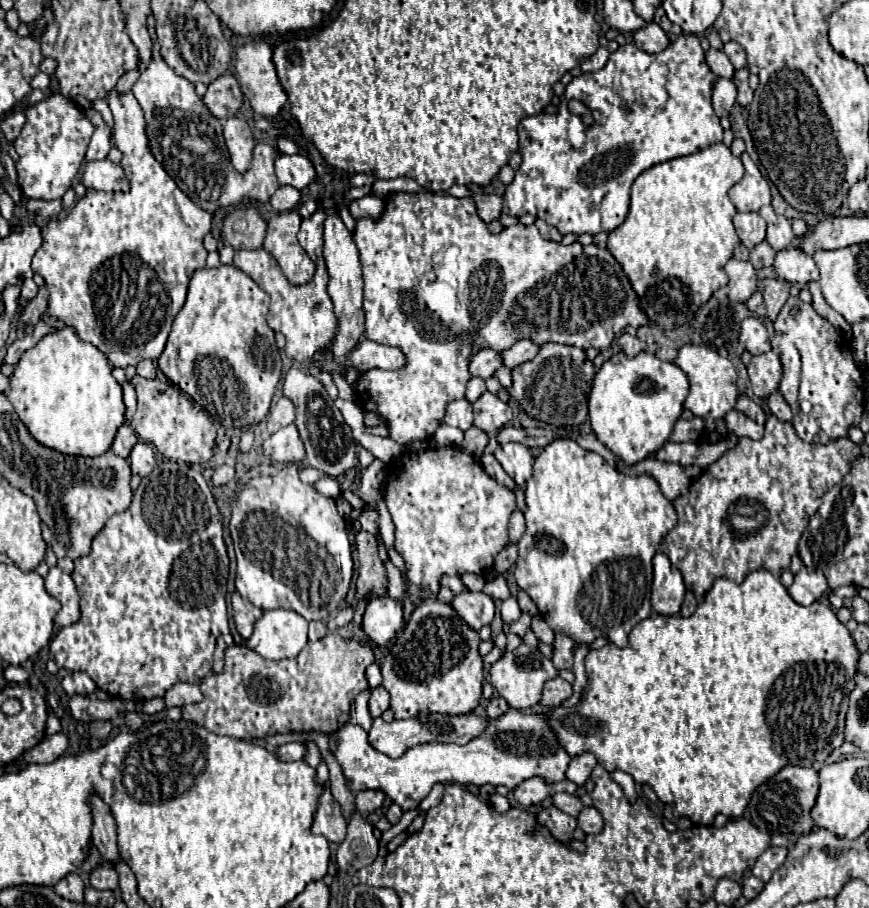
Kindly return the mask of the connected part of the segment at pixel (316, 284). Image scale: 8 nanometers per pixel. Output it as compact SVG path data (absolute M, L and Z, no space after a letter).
M320 206L310 218L302 220L302 226L300 226L300 228L304 228L304 236L310 236L310 248L308 248L306 254L310 256L312 262L316 262L316 274L308 284L301 286L291 285L286 276L282 274L280 266L272 264L272 256L268 252L264 252L262 248L260 250L240 250L234 256L234 266L238 266L240 270L244 268L244 272L266 294L270 294L272 304L270 304L270 312L268 312L268 324L270 324L272 330L282 332L286 336L286 348L284 350L286 350L288 358L292 358L294 362L300 362L300 364L312 362L316 352L328 352L330 344L334 340L334 336L336 336L336 328L338 328L332 300L327 292L329 276L326 262L320 256L324 220L326 220L326 208Z

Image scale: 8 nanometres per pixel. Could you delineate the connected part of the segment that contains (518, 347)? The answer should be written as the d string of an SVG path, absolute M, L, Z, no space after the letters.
M520 340L512 348L508 348L508 352L500 352L500 358L502 358L502 364L512 370L512 368L520 366L522 362L532 360L536 356L536 352L538 352L538 346L534 342Z

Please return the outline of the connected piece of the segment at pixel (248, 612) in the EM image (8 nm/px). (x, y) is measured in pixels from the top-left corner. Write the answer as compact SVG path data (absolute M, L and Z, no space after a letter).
M238 592L232 594L232 608L234 608L234 622L236 622L238 634L242 638L250 638L256 620L262 616L262 610L250 604L248 600L244 600Z

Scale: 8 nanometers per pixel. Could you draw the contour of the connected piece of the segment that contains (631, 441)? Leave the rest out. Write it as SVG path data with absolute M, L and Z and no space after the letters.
M618 352L594 376L588 400L592 430L626 466L642 462L670 440L674 424L682 414L688 388L688 378L676 364L662 362L650 352L640 352L634 358Z

